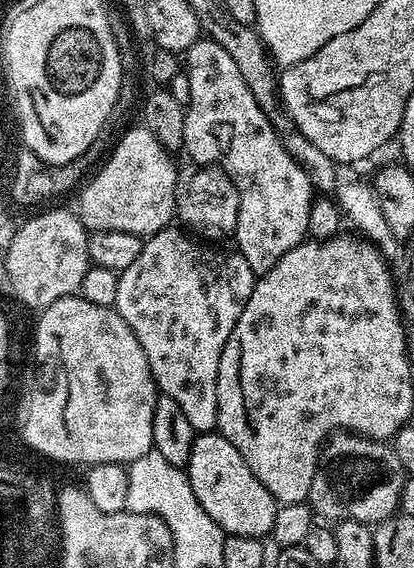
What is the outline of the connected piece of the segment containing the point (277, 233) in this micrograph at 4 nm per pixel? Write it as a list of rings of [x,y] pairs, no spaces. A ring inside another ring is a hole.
[[[206,36],[200,37],[199,41],[186,50],[186,58],[189,100],[185,104],[183,150],[195,164],[214,164],[230,176],[231,183],[239,194],[237,228],[233,242],[236,242],[234,245],[238,253],[245,256],[251,271],[256,276],[262,276],[274,268],[277,260],[285,256],[285,252],[289,252],[308,237],[307,225],[313,201],[311,181],[309,176],[305,176],[305,172],[301,172],[289,152],[285,152],[279,134],[271,126],[265,112],[261,112],[257,100],[253,100],[253,92],[249,92],[249,84],[245,84],[233,56],[229,56],[229,52],[221,48],[221,44]]]

